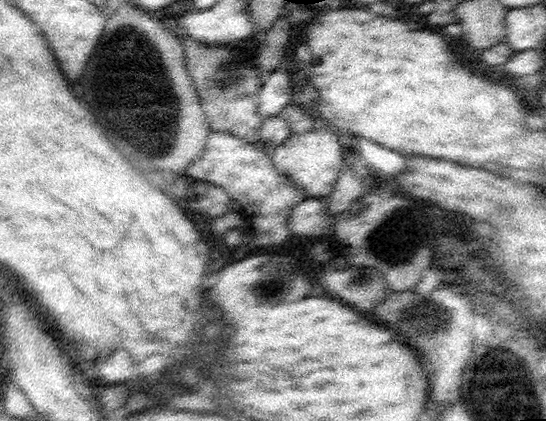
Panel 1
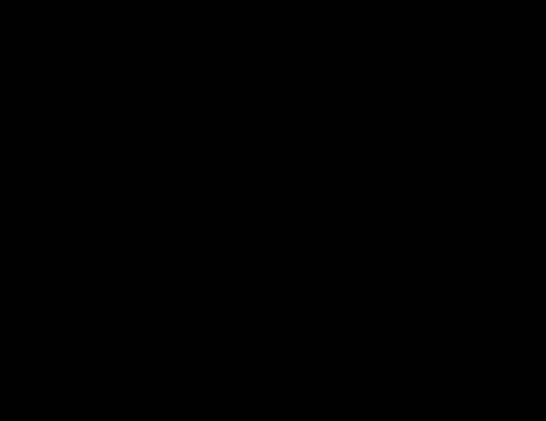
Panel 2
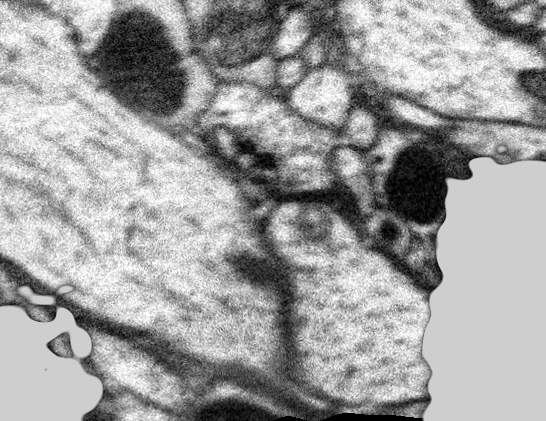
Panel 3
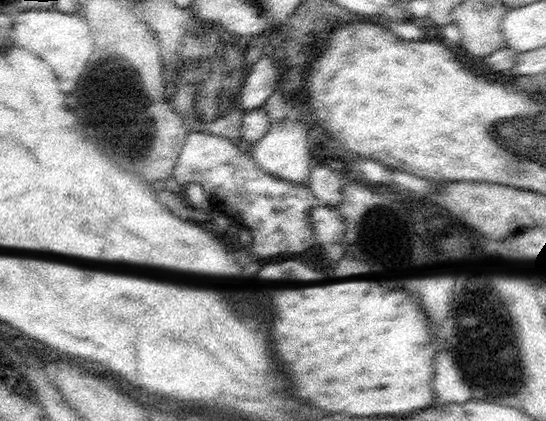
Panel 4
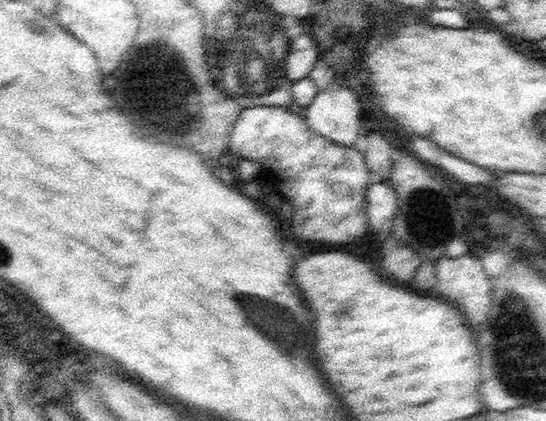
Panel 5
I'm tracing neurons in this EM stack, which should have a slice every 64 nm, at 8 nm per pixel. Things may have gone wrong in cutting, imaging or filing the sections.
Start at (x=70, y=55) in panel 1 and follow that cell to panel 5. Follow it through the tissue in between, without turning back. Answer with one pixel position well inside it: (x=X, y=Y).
(x=106, y=24)

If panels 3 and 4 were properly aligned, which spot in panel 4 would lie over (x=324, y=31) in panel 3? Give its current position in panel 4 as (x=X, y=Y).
(x=286, y=90)

